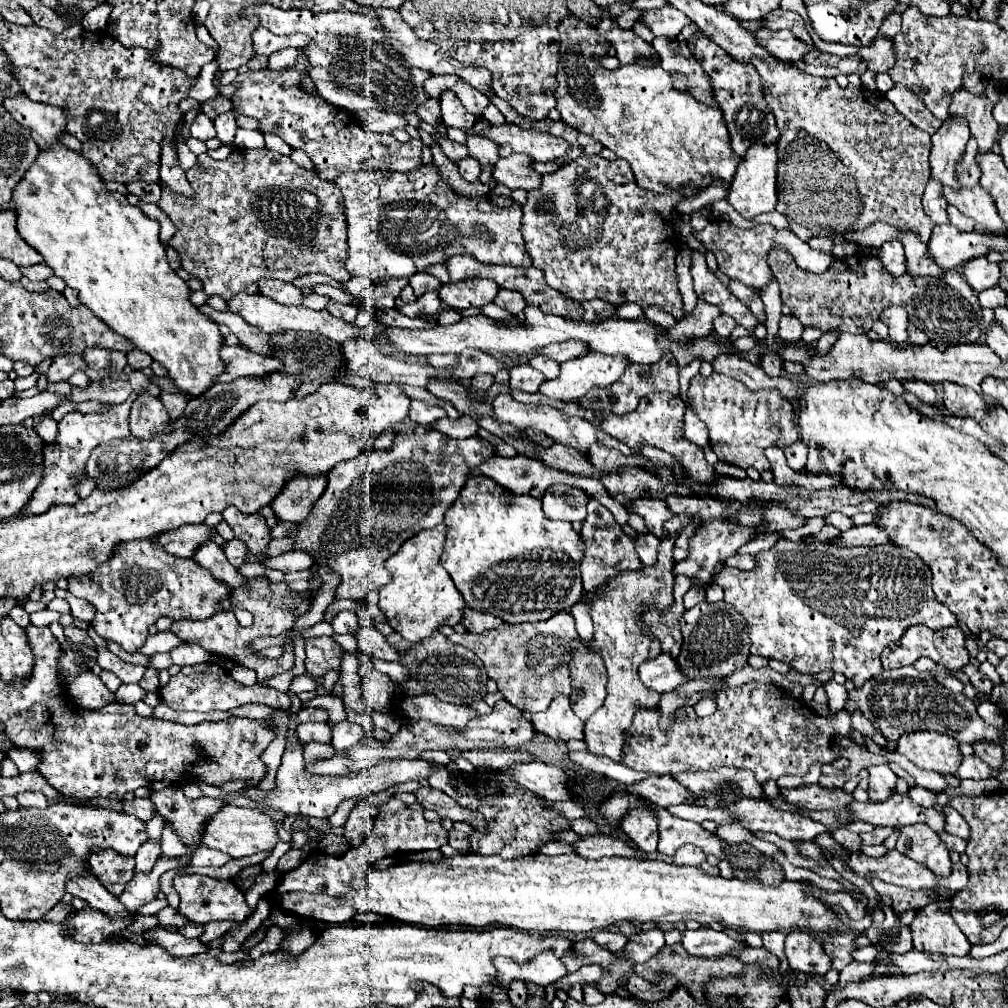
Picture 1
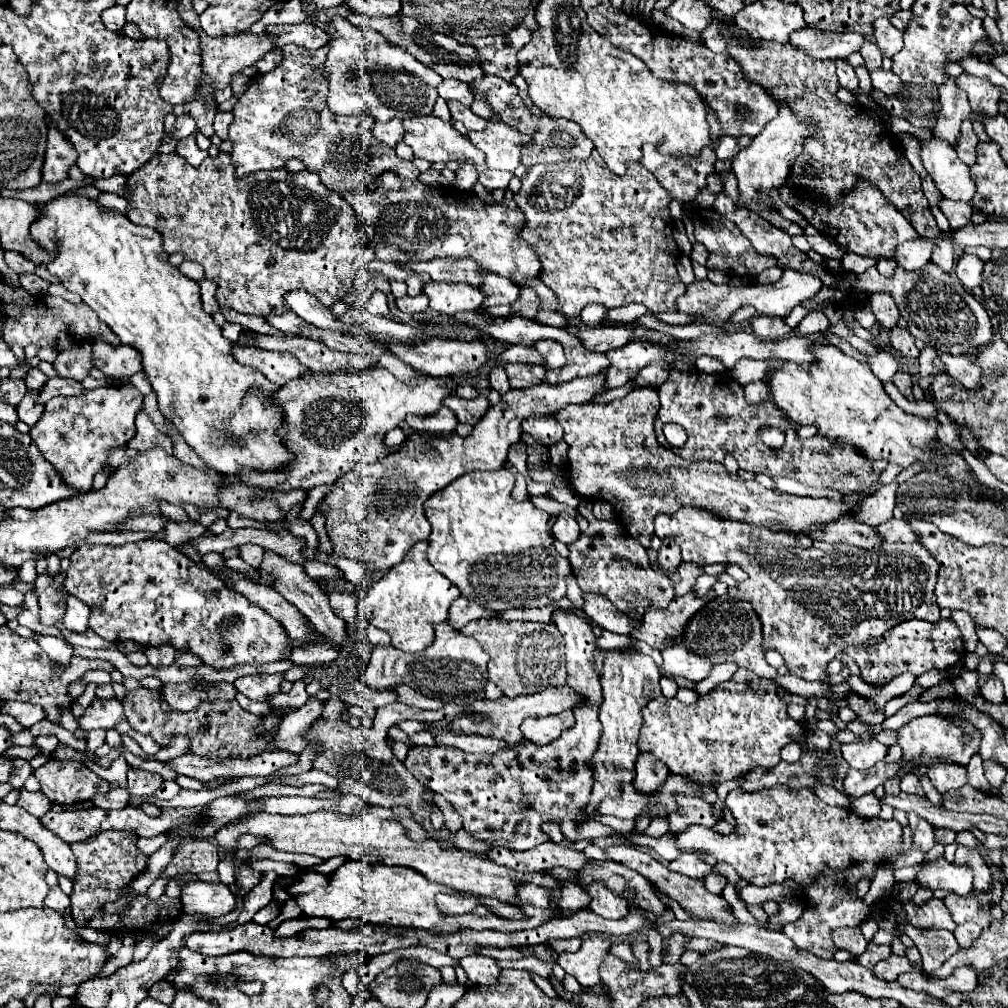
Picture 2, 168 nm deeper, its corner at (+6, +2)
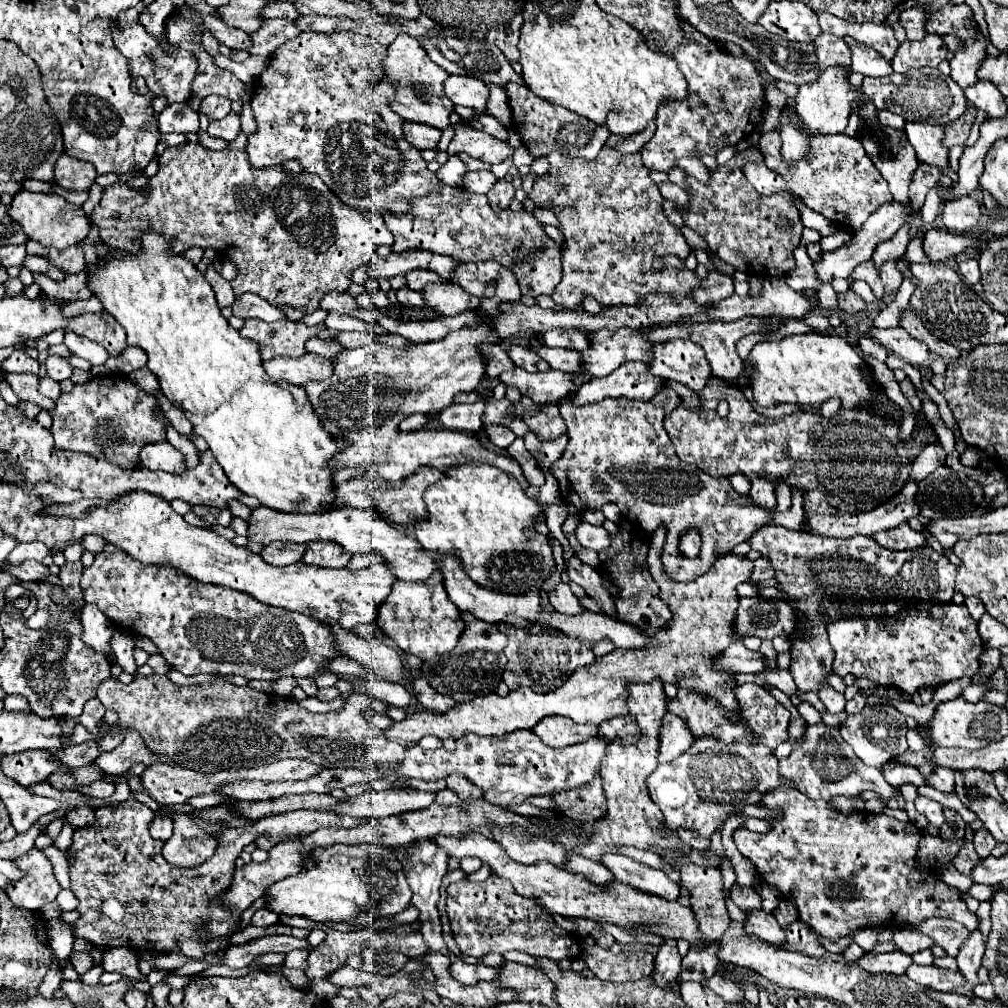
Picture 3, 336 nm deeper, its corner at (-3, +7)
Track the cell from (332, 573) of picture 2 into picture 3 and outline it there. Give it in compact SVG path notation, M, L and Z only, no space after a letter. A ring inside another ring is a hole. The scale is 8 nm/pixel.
M367 553L367 555L353 555L349 565L345 569L363 569L367 565L373 565L373 563L379 563L381 561L381 555L377 553Z

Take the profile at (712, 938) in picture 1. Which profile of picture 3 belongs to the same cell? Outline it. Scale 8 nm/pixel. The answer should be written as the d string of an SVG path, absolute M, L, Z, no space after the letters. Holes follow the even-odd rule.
M665 941L657 953L655 959L655 981L661 987L667 987L671 981L677 979L679 971L681 971L681 955L677 951L677 941Z

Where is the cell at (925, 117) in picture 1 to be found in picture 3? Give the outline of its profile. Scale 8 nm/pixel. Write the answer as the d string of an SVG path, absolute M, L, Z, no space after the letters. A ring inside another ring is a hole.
M845 37L845 43L849 45L849 49L853 53L853 57L851 57L853 59L853 63L851 63L853 71L869 75L869 77L885 77L885 75L893 73L891 63L883 61L883 57L879 57L879 53L875 53L873 49L853 41L851 37Z

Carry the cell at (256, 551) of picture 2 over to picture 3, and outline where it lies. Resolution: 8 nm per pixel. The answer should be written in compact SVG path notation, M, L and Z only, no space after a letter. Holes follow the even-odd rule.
M273 541L271 545L263 547L261 557L271 565L291 565L291 563L297 563L303 553L305 553L303 543L299 543L299 545L279 545L277 541Z

